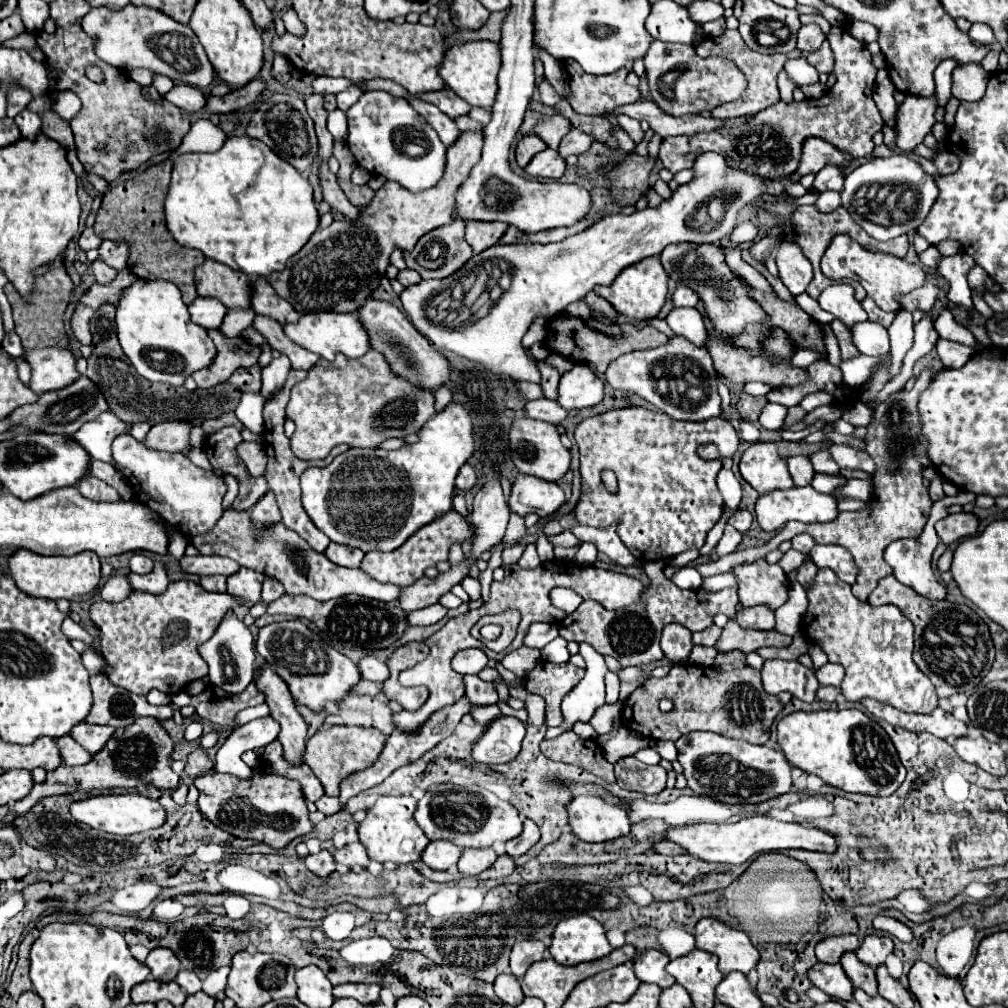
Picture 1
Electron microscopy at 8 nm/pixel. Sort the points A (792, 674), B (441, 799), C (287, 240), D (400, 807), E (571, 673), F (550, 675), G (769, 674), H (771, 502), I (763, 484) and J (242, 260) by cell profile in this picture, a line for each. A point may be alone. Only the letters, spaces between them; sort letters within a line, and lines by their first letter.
A G
B
C J
D
E F
H
I

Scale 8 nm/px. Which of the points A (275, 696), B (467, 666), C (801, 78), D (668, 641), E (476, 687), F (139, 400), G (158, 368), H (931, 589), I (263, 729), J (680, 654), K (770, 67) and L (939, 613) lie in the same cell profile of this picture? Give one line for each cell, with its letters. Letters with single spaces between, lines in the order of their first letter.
A
B
C
D J
E
F
G
H
I
K
L

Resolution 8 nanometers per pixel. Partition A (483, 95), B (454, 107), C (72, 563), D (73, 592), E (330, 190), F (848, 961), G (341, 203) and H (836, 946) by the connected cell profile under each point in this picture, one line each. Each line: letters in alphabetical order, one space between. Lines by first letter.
A
B
C D
E G
F
H

